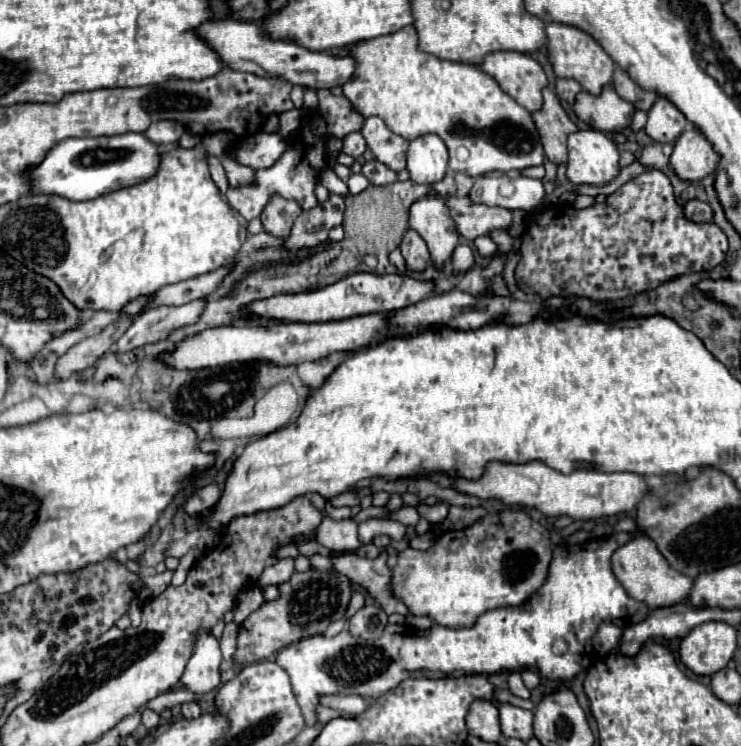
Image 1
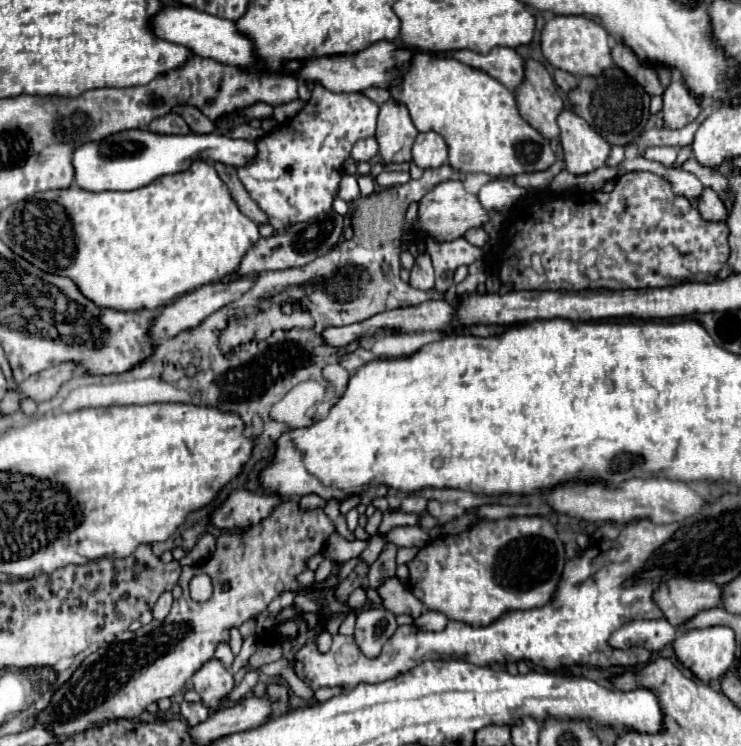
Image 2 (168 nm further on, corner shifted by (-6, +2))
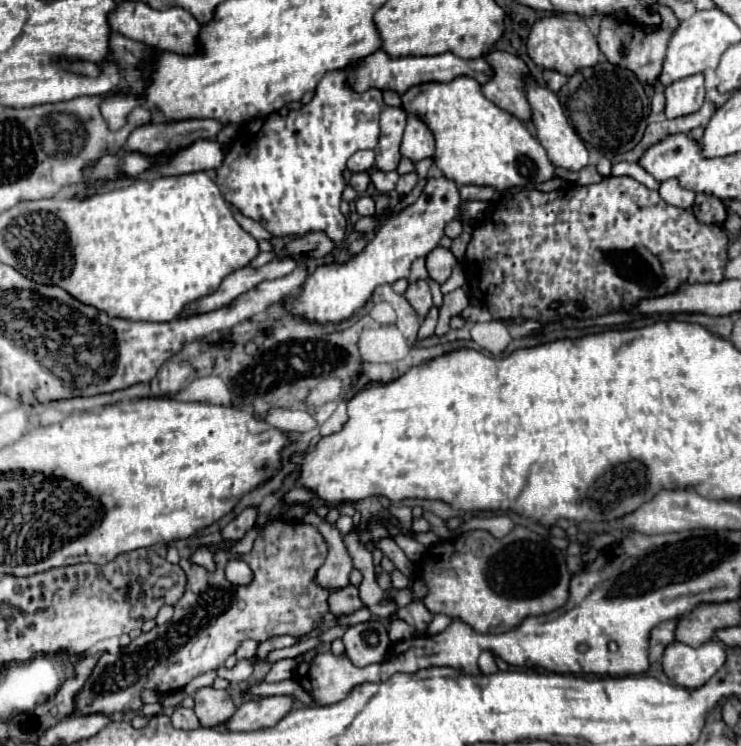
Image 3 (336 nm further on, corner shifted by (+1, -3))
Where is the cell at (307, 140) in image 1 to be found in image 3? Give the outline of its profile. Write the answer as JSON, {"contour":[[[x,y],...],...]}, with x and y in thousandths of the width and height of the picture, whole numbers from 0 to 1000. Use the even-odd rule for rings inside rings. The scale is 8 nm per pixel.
{"contour":[[[474,84],[468,92],[439,98],[439,103],[430,109],[430,114],[428,114],[428,119],[425,119],[422,133],[420,133],[414,141],[409,141],[406,146],[390,149],[390,154],[385,154],[385,157],[368,151],[368,154],[363,154],[363,157],[341,160],[341,162],[336,162],[333,168],[328,168],[328,173],[325,173],[323,181],[320,181],[320,186],[317,186],[314,194],[309,197],[301,221],[293,227],[293,245],[296,245],[296,251],[298,251],[304,267],[306,267],[314,277],[320,277],[331,291],[339,291],[341,296],[352,299],[368,318],[387,318],[387,315],[390,315],[390,318],[398,318],[398,315],[412,315],[412,312],[417,312],[417,310],[439,310],[439,312],[444,312],[444,318],[447,318],[449,323],[460,323],[463,315],[466,315],[466,302],[468,302],[468,299],[466,299],[466,291],[463,291],[460,283],[457,283],[460,259],[463,259],[463,253],[466,253],[466,240],[463,240],[466,218],[468,218],[468,213],[471,213],[476,205],[482,205],[482,202],[487,202],[487,200],[506,200],[506,197],[509,197],[511,178],[514,178],[511,151],[514,151],[514,143],[517,143],[517,130],[514,130],[514,122],[511,122],[511,119],[498,119],[498,122],[493,122],[493,125],[479,125],[479,122],[474,122],[474,119],[468,117],[466,103],[468,103],[468,98],[471,98],[471,92],[474,92],[476,87],[479,87],[479,84]]]}

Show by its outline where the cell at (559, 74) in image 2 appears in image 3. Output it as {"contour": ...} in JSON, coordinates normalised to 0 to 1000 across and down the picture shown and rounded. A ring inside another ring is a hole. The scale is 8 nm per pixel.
{"contour":[[[733,95],[733,106],[738,111],[738,117],[746,122],[746,125],[754,125],[754,119],[762,114],[765,103],[752,98],[752,95]]]}

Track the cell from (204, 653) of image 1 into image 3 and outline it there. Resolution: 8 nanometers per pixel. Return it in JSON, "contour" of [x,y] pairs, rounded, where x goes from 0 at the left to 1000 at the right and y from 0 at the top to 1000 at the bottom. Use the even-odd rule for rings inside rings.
{"contour":[[[271,921],[263,926],[260,937],[263,937],[263,956],[271,966],[271,975],[298,972],[317,956],[317,945],[306,924]]]}

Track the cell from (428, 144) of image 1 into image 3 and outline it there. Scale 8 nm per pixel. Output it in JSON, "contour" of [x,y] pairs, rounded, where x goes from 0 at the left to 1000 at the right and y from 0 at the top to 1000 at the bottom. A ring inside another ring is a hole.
{"contour":[[[552,154],[544,192],[541,192],[541,208],[555,213],[557,218],[568,213],[579,213],[587,208],[587,189],[579,176],[579,170],[560,154]]]}

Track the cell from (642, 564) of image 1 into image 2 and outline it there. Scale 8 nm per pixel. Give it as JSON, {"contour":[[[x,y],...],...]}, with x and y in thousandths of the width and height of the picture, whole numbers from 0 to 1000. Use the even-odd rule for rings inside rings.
{"contour":[[[901,777],[883,799],[885,810],[901,828],[901,834],[915,842],[934,831],[942,820],[958,818],[974,810],[974,788],[964,780],[937,780],[937,777]]]}

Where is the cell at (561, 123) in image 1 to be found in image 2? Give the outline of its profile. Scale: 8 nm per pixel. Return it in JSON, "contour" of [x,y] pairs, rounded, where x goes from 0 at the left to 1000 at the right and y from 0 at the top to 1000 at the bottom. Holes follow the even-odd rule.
{"contour":[[[710,80],[707,107],[694,121],[702,155],[718,166],[734,185],[750,185],[756,180],[750,155],[761,145],[758,131],[750,123],[748,107],[731,83]]]}

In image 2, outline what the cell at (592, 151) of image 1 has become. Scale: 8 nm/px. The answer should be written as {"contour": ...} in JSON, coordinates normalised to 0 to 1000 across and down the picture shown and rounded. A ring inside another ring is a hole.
{"contour":[[[758,147],[753,153],[753,172],[761,220],[769,233],[794,233],[815,223],[823,206],[823,193],[812,182],[804,182],[783,155],[769,147]]]}

